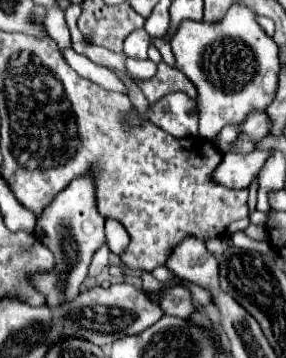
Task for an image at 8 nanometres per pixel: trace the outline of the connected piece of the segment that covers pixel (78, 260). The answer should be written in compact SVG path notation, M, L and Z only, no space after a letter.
M80 177L72 181L54 201L44 209L42 217L36 223L38 239L54 253L56 269L46 275L36 275L32 279L34 287L46 295L48 305L56 307L68 299L74 299L80 293L80 285L88 275L88 267L96 249L104 243L104 223L106 219L96 209L94 181L88 177Z

